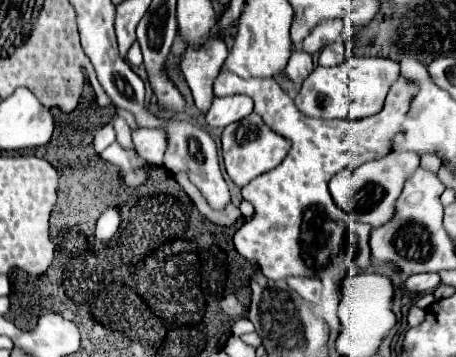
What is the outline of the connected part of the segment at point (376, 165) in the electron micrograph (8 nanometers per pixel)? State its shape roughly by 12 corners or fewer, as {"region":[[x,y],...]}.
{"region":[[390,152],[330,180],[338,208],[382,226],[420,156]]}

